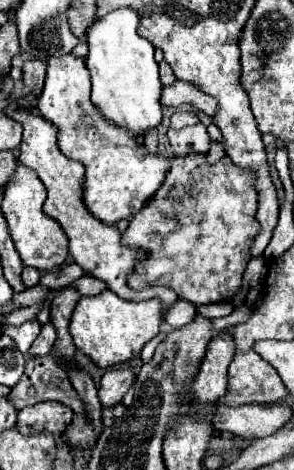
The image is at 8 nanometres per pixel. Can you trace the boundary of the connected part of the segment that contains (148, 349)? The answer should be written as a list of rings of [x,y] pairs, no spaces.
[[[160,332],[153,340],[149,341],[141,351],[140,357],[144,363],[148,363],[151,358],[153,357],[153,354],[155,353],[156,348],[158,345],[164,341],[167,337],[167,334],[164,332]]]

